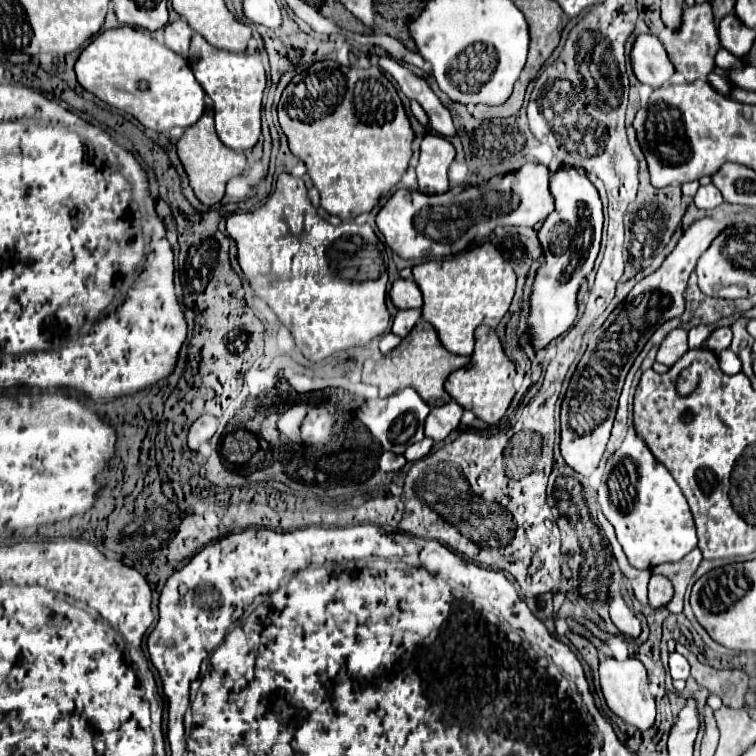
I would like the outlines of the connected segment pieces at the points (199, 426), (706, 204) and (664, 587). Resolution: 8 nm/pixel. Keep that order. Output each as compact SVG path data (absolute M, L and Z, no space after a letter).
M200 416L192 428L190 428L190 434L188 434L188 446L192 450L198 450L198 446L202 442L208 442L216 432L216 418L212 416Z
M708 184L708 186L700 186L696 196L694 196L694 204L702 210L712 210L716 206L720 206L724 202L720 190L714 186L714 184Z
M652 576L648 584L648 600L652 608L664 608L674 596L674 588L666 576Z

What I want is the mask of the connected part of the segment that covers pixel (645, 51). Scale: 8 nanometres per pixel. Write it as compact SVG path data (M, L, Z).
M642 34L636 38L630 58L636 78L652 88L664 86L674 74L672 62L668 60L662 42L652 34Z

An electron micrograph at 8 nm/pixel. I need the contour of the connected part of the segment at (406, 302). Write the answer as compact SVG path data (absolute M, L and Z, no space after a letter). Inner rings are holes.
M398 278L392 284L390 298L392 298L394 306L398 306L400 310L406 310L406 308L422 308L422 292L420 292L420 288L418 288L418 284L414 280Z

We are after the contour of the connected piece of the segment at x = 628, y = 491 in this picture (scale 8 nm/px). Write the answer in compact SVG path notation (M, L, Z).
M632 428L622 446L606 462L604 478L598 488L598 502L634 568L676 562L696 548L696 528L682 490L644 442L638 440Z

